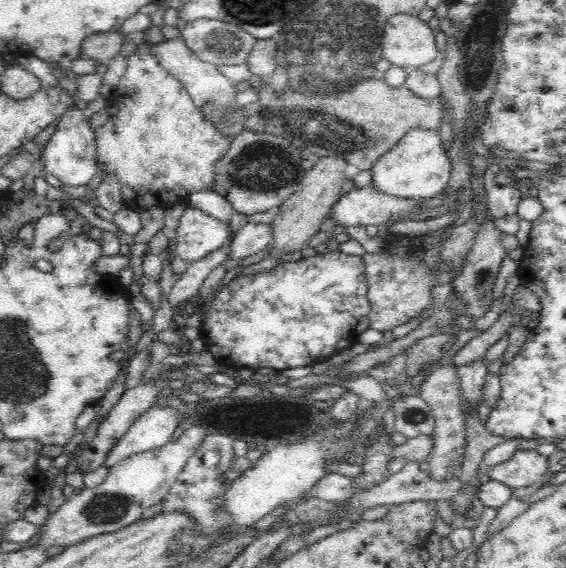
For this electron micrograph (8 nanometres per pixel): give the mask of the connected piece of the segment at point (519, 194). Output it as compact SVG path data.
M495 167L489 168L483 177L486 188L486 200L488 201L485 207L494 218L516 214L518 203L525 196L524 189L497 184L495 182L497 170Z

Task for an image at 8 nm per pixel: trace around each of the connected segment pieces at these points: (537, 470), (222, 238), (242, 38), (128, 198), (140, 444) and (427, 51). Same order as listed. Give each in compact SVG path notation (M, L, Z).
M519 447L508 461L489 470L491 480L514 488L526 488L542 479L548 470L548 457L536 449L523 450Z
M187 206L176 230L177 256L196 261L222 248L232 238L230 223Z
M216 19L187 22L181 36L192 53L217 66L246 64L257 40L239 26Z
M143 41L141 44L138 44L136 52L134 52L132 56L128 56L127 61L128 66L126 72L124 72L122 79L118 82L118 85L111 92L108 99L118 106L118 112L116 112L114 116L110 116L108 122L106 122L104 126L100 126L94 130L97 142L97 167L99 168L99 171L103 170L108 176L114 174L114 178L116 178L120 183L122 202L124 203L124 206L134 212L146 212L146 210L150 210L150 208L170 209L171 206L174 206L174 203L188 204L190 194L193 194L194 192L211 191L214 187L214 166L216 166L216 162L218 162L218 160L228 152L233 137L217 130L215 125L212 122L209 122L204 115L200 113L200 110L194 105L192 98L189 96L186 88L184 88L180 83L180 80L177 80L177 78L172 76L170 72L167 72L165 67L158 62L155 54L151 52L150 43Z
M154 404L134 421L116 446L110 449L105 462L106 467L109 469L131 454L168 444L173 440L172 432L176 430L178 423L178 413L170 405L158 407Z
M408 14L391 16L381 31L381 55L404 70L432 62L440 51L428 23Z

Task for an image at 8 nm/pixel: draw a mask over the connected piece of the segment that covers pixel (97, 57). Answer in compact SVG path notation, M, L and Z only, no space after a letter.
M106 31L88 35L83 41L82 53L98 62L102 67L122 51L123 33Z

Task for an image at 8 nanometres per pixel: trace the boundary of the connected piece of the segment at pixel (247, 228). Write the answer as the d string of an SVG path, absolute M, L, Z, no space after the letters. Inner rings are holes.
M248 222L241 226L234 234L229 246L228 258L245 258L264 250L273 237L268 222Z

